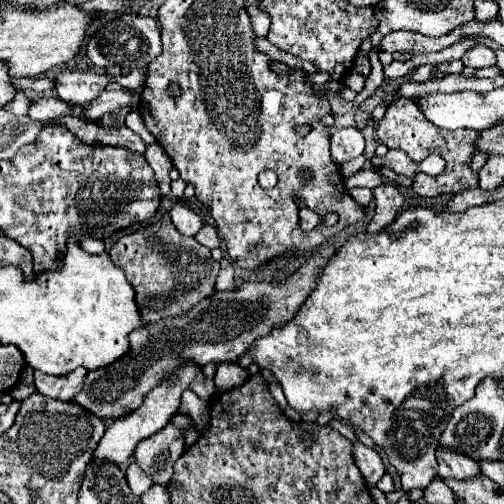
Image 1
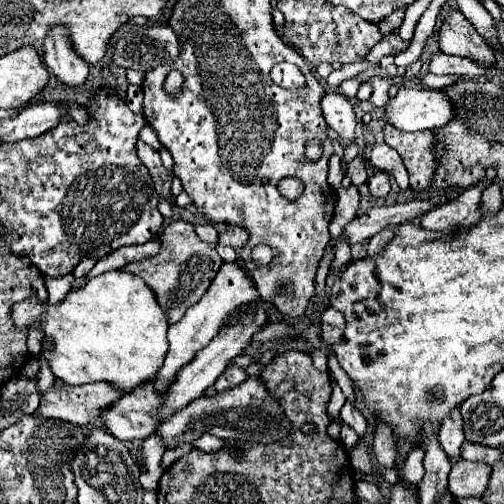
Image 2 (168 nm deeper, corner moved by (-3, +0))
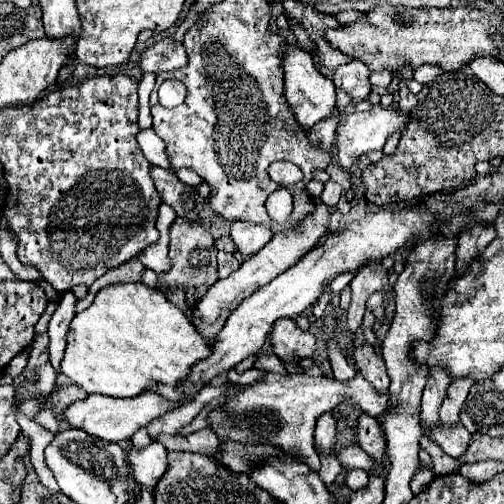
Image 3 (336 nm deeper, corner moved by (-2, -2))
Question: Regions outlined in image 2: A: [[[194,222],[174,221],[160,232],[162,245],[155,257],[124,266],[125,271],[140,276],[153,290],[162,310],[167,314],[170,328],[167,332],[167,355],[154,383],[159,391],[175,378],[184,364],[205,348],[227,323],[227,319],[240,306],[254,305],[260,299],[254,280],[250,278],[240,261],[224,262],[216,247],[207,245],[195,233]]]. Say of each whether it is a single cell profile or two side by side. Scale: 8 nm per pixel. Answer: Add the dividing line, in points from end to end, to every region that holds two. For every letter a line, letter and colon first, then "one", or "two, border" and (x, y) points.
A: two, border (224, 262), (200, 299), (183, 314), (180, 320), (170, 325)

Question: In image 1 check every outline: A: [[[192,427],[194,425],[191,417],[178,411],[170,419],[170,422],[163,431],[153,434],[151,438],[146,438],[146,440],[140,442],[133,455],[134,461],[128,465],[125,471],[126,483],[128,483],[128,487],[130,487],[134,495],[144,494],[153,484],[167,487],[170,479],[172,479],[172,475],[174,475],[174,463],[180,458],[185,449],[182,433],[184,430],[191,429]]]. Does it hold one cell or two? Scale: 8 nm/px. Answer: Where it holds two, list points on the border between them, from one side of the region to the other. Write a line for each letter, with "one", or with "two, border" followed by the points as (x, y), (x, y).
A: two, border (134, 460), (144, 472), (153, 483)

